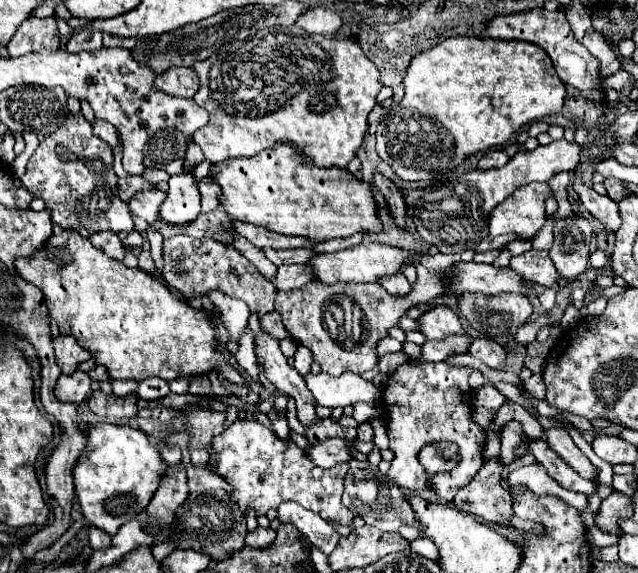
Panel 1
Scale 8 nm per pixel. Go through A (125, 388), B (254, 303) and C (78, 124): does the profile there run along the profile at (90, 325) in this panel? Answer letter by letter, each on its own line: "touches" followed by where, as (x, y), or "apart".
A: touches (125, 380)
B: touches (172, 291)
C: touches (71, 229)

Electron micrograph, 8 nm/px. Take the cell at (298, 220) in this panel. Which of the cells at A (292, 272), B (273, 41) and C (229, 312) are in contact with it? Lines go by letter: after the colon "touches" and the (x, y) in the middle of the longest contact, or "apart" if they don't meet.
A: apart
B: touches (283, 142)
C: apart

